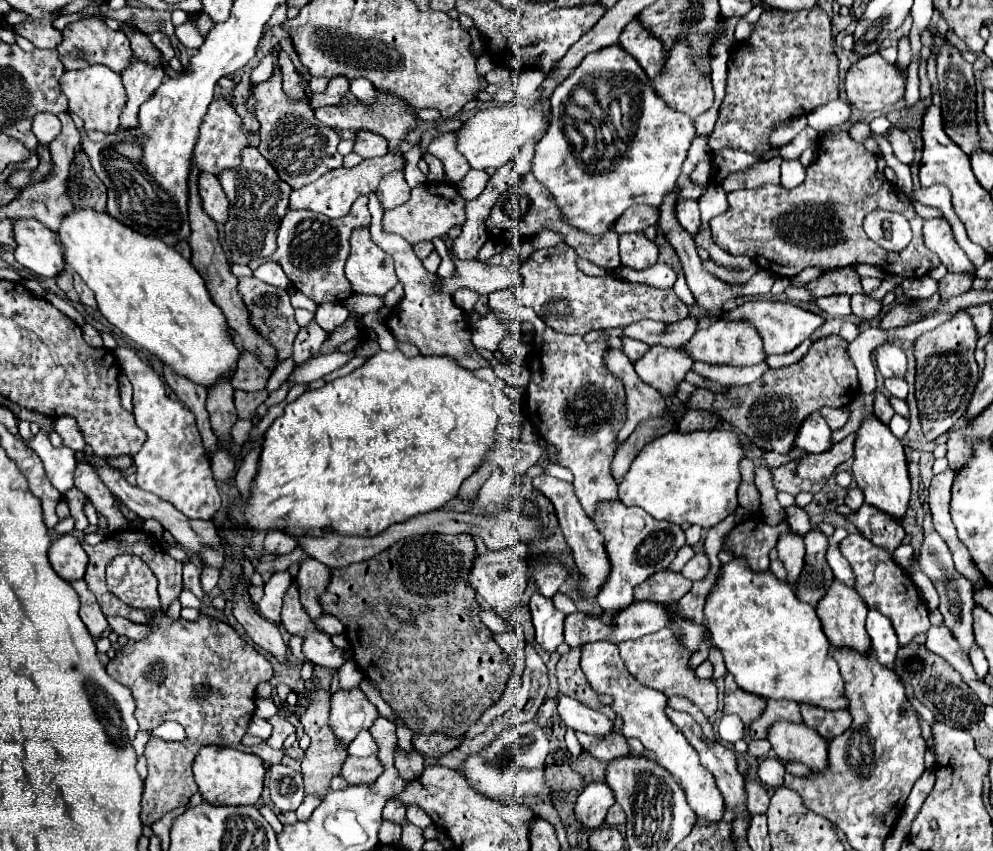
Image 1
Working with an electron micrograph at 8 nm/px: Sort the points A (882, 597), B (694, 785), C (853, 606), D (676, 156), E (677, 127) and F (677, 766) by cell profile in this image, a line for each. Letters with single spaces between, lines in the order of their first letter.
A
B F
C
D E

